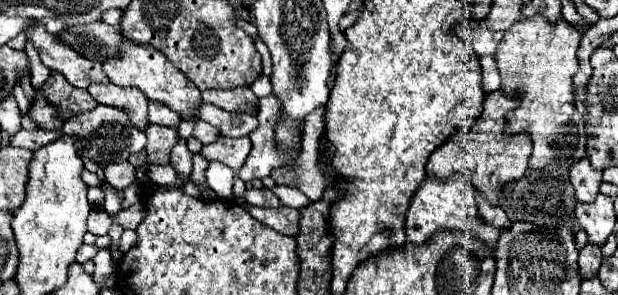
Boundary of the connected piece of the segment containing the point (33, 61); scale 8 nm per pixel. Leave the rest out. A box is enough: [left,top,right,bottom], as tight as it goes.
[25,41,51,87]

